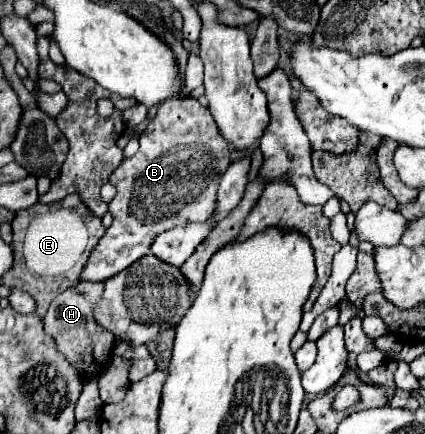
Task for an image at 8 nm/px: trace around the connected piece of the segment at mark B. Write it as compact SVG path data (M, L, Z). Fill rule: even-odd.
M168 98L158 106L156 116L148 124L148 128L140 136L140 150L134 158L122 162L114 174L110 176L110 184L116 186L116 196L108 204L108 212L112 214L112 226L98 240L90 258L80 274L82 282L104 282L106 278L122 272L142 256L150 254L150 246L154 238L174 226L184 226L188 222L204 222L208 214L212 214L212 204L216 198L216 186L220 182L220 174L230 164L230 148L224 138L220 138L218 126L210 112L200 106L194 98Z

